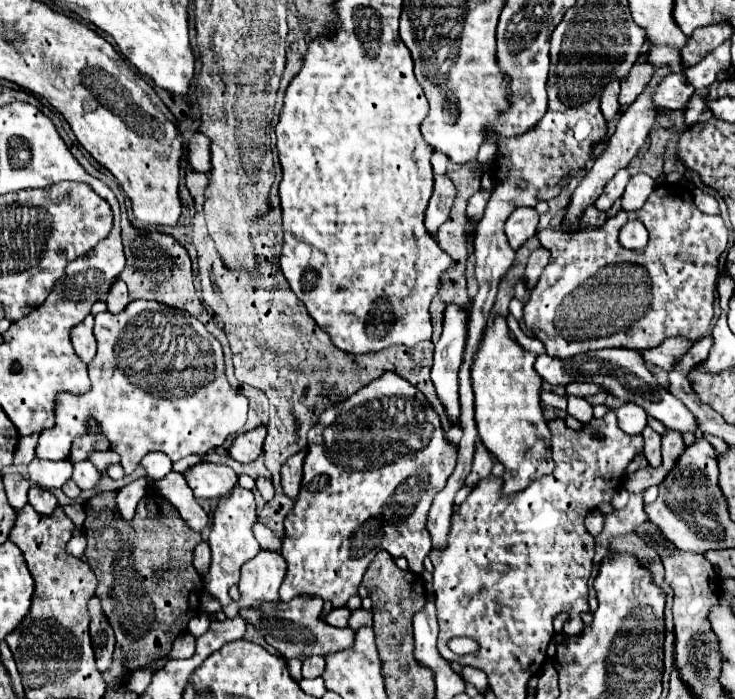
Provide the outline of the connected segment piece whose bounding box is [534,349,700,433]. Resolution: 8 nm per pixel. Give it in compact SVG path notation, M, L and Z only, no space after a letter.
M602 349L602 351L588 351L588 353L578 353L570 359L554 359L550 355L538 355L536 363L534 363L538 375L550 383L550 385L568 385L568 383L598 383L602 385L608 393L620 397L622 401L632 401L638 403L640 407L646 409L648 417L658 419L660 423L664 423L668 429L680 431L680 433L694 433L700 425L696 421L696 417L684 407L684 403L680 399L674 399L674 395L670 395L666 391L666 387L658 387L658 383L654 381L654 375L646 369L644 359L640 357L638 351L632 349Z

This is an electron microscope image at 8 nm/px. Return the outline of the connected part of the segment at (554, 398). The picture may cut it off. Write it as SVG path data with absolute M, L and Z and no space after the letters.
M542 391L542 403L544 405L550 405L550 407L556 407L560 411L566 411L566 395L558 395L554 391Z

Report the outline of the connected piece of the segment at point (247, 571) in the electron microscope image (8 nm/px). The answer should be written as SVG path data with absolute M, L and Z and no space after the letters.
M260 549L246 565L242 565L240 575L240 599L226 605L224 613L236 617L242 607L260 605L264 601L278 601L278 589L286 575L286 561L278 551Z

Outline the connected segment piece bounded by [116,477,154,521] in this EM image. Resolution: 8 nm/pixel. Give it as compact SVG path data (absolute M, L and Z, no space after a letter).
M136 479L136 483L130 483L126 485L122 491L118 491L118 497L116 497L116 505L120 505L120 517L122 519L132 519L134 517L134 511L136 511L136 505L138 501L152 493L154 489L154 481L152 479Z

